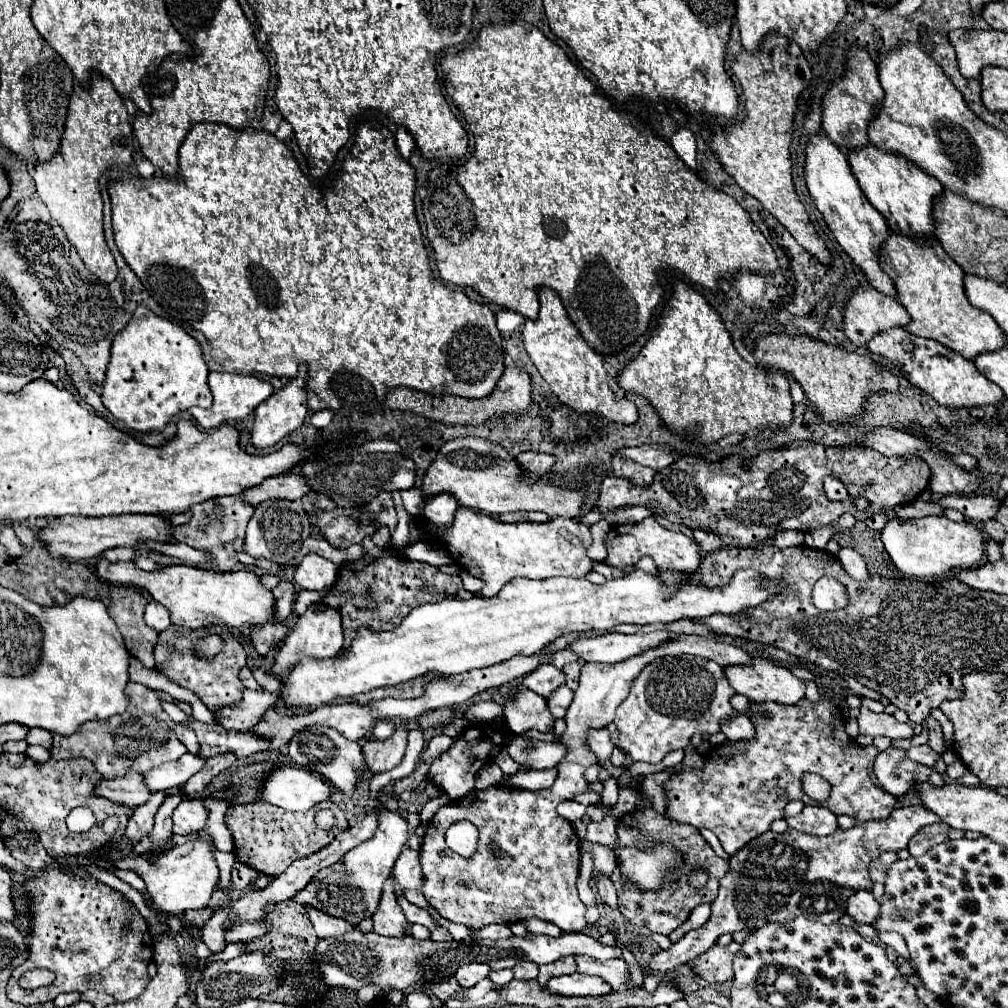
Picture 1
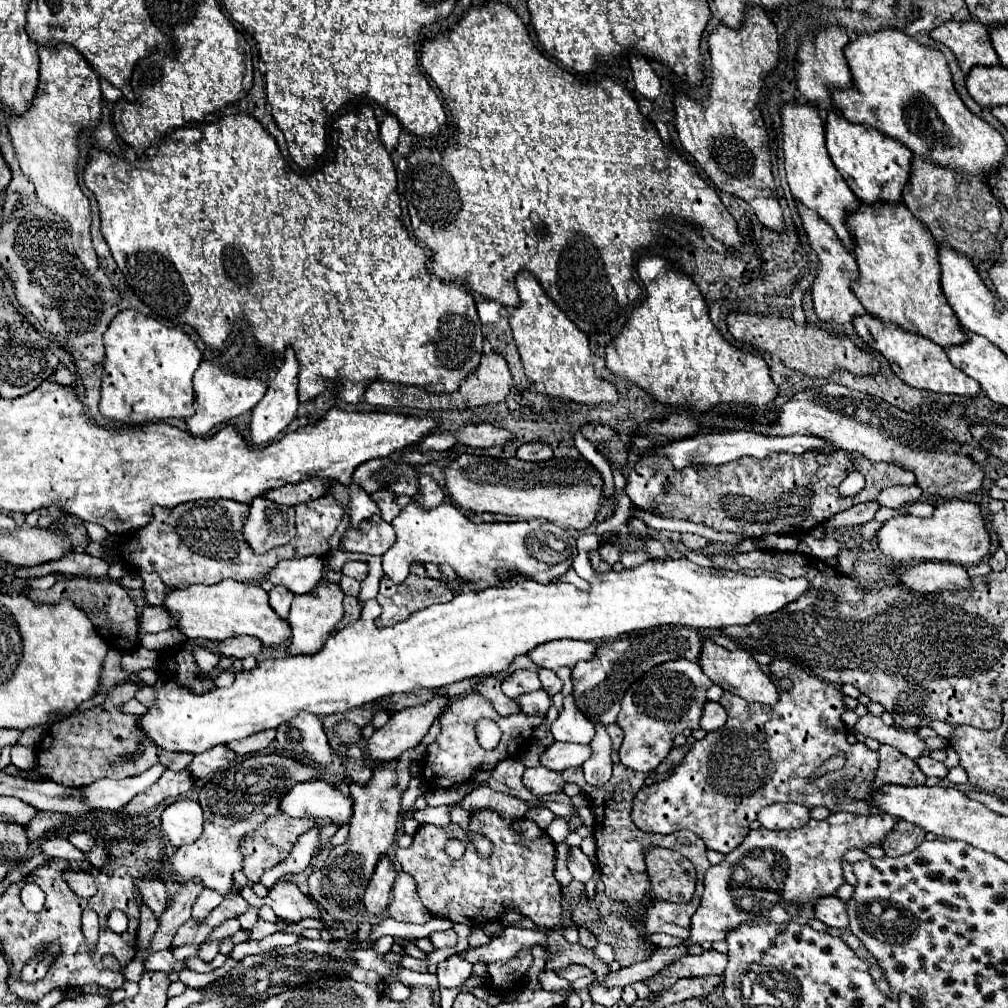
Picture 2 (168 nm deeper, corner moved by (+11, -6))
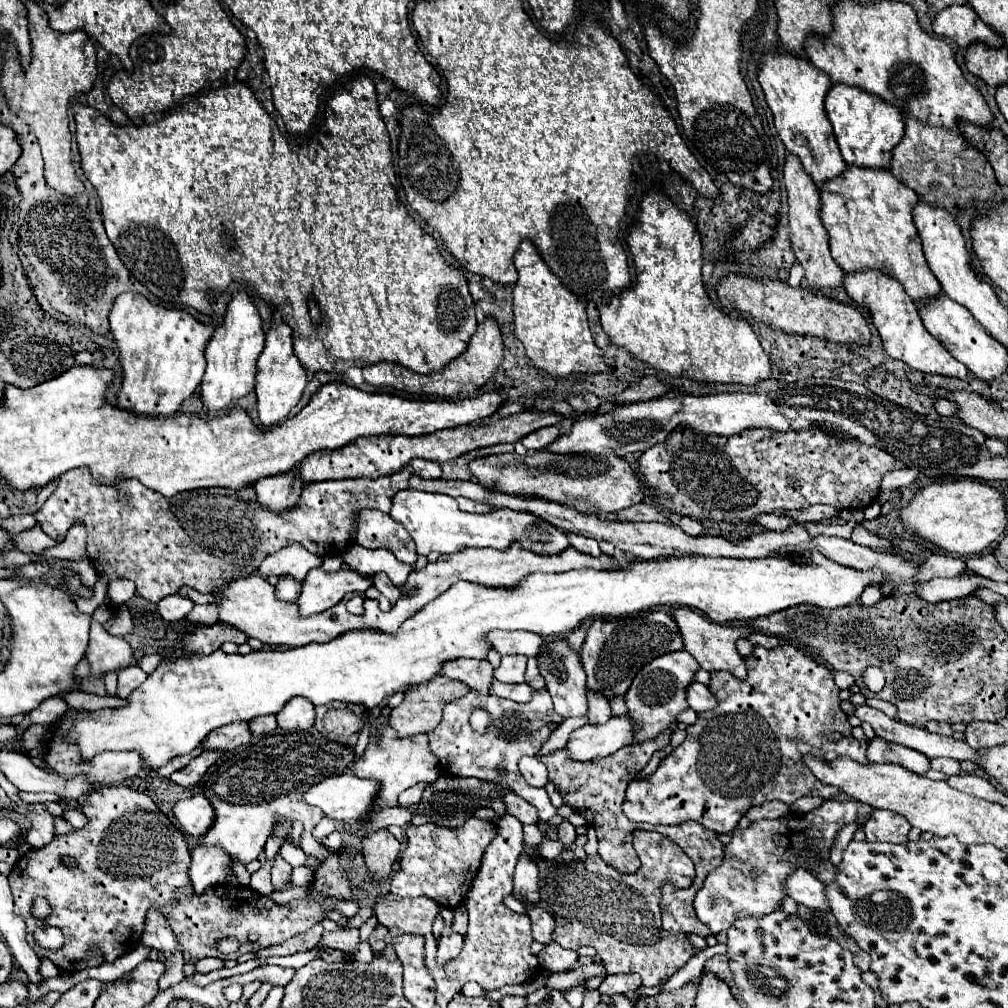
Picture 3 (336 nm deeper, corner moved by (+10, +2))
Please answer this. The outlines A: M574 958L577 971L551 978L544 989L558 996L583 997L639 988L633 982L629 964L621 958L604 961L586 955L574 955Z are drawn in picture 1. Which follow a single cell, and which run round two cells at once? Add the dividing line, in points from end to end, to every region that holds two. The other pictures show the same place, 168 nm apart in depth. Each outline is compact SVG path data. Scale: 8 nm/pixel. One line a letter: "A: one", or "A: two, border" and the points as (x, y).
A: two, border (577, 970), (599, 975), (611, 986), (612, 990)

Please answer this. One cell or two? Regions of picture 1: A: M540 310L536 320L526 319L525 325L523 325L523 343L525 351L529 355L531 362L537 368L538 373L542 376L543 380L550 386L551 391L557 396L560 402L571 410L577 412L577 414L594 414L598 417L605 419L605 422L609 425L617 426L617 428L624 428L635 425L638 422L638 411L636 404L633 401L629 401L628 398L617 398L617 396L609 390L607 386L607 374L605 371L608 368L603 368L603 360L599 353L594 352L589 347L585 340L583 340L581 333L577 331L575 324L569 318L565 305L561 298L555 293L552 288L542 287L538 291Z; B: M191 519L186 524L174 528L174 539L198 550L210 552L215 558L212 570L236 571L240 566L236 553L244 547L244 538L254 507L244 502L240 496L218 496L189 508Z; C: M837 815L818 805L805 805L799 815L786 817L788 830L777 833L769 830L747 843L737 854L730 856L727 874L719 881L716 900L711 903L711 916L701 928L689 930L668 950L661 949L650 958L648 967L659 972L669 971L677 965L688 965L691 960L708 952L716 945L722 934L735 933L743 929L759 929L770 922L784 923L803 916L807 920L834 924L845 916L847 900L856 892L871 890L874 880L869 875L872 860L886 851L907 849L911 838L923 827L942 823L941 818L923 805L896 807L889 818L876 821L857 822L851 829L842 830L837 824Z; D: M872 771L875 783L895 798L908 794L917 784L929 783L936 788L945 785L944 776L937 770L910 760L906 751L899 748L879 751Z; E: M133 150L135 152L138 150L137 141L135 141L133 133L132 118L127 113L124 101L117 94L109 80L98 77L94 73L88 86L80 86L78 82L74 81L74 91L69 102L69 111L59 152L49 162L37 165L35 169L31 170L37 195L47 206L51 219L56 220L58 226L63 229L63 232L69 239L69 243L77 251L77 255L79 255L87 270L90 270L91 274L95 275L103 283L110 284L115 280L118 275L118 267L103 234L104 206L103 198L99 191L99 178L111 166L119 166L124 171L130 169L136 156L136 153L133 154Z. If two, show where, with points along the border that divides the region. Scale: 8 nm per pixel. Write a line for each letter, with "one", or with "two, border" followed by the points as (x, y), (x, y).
A: one
B: one
C: two, border (789, 828), (820, 836), (829, 835), (839, 828)
D: one
E: one

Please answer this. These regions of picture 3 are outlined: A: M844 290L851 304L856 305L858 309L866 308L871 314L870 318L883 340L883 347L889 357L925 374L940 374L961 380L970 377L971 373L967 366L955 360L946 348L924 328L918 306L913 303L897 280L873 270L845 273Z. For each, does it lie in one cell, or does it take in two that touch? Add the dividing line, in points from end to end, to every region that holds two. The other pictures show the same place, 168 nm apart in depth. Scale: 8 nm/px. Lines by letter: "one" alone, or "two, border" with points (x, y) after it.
A: one

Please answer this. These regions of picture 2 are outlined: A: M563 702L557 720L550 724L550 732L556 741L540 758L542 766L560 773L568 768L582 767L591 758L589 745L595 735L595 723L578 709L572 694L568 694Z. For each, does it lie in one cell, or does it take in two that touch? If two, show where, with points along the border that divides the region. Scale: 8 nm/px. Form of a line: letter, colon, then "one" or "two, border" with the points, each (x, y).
A: two, border (556, 741), (573, 742), (589, 744)

